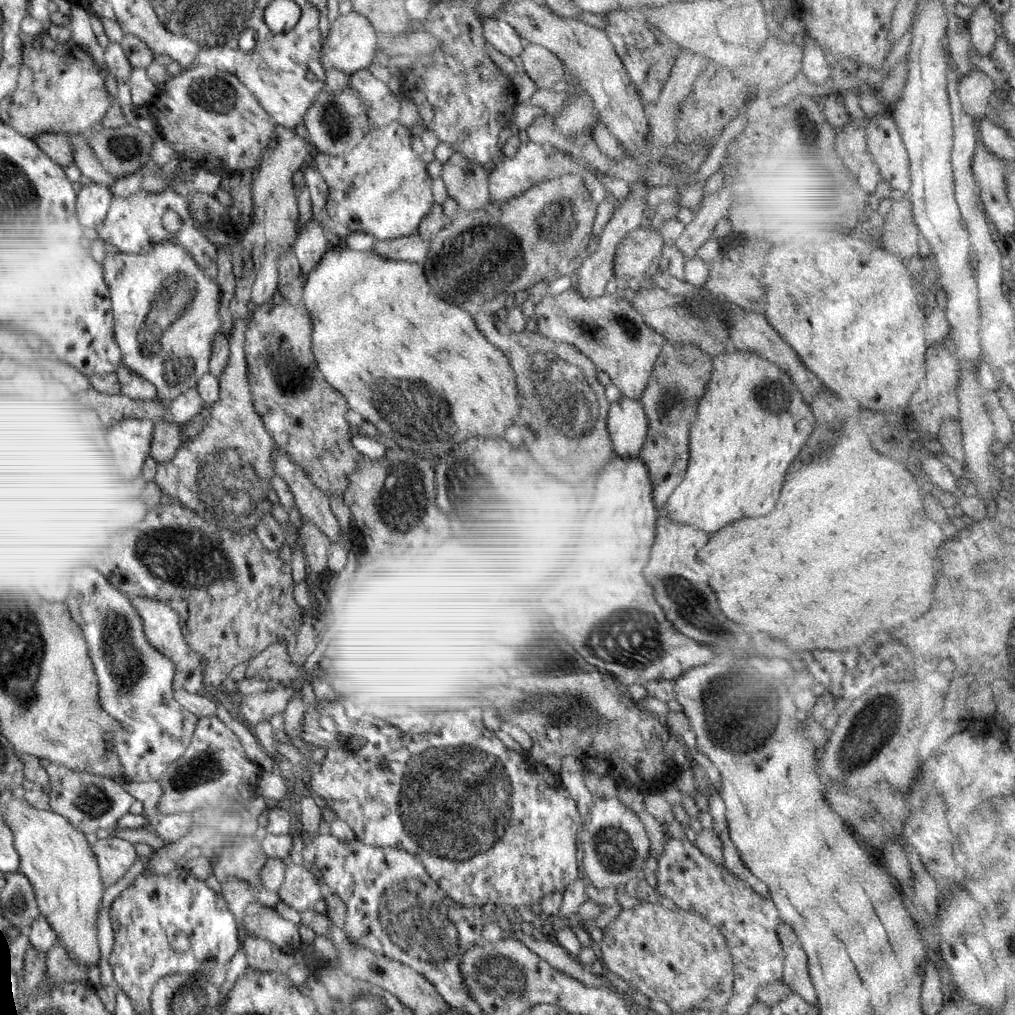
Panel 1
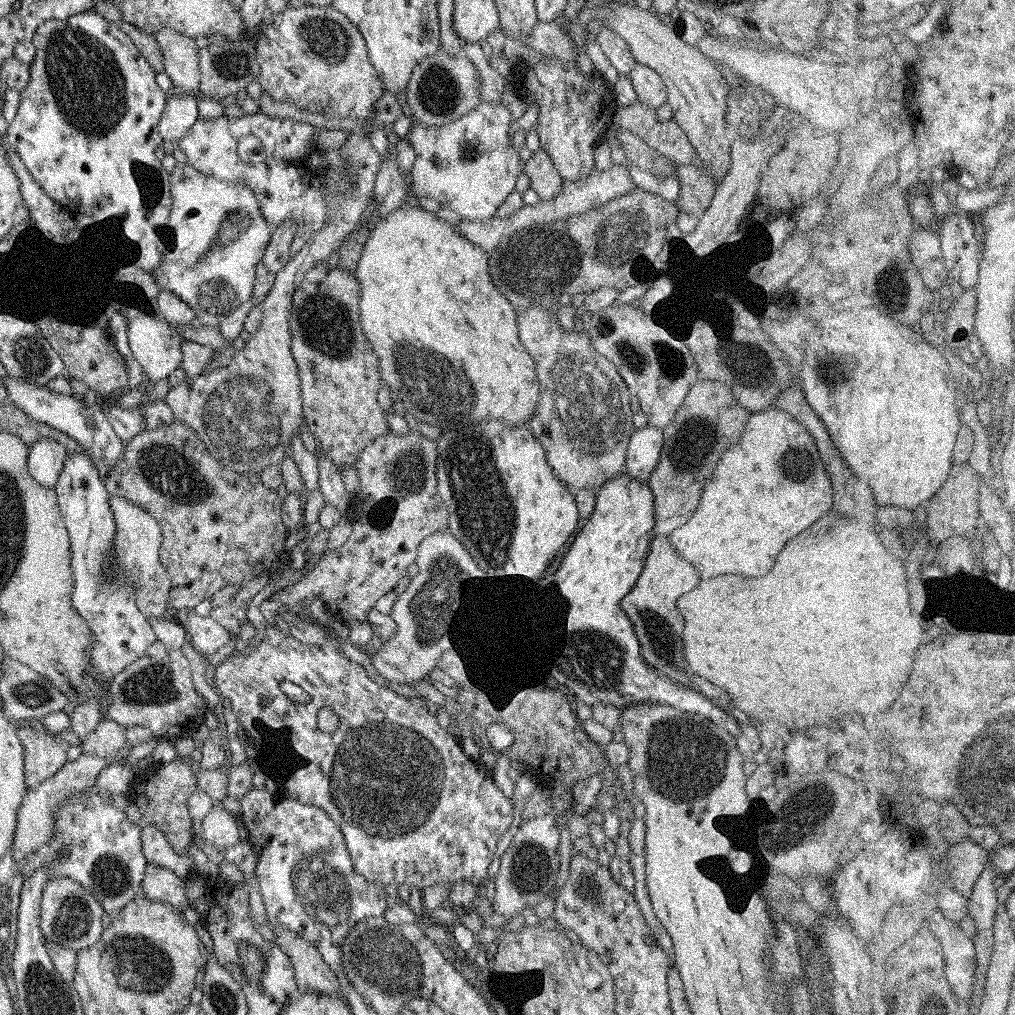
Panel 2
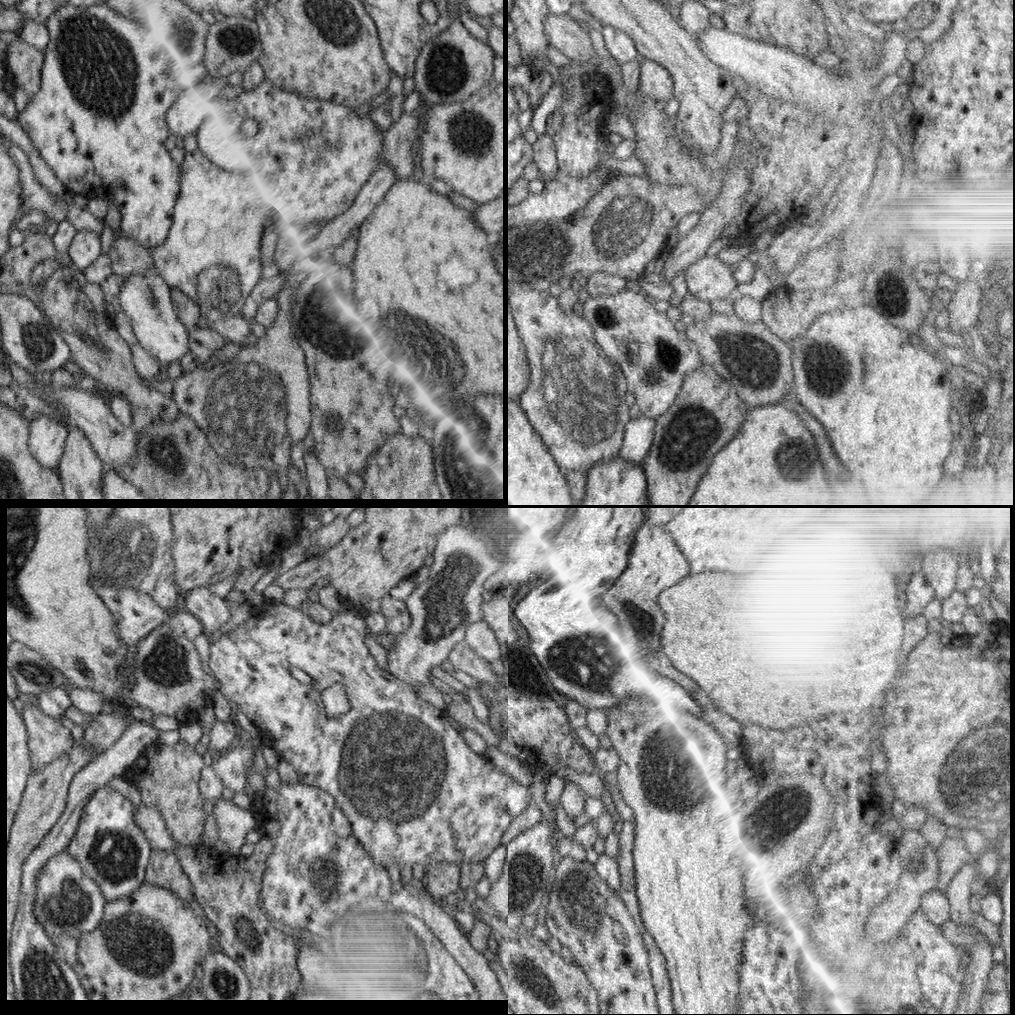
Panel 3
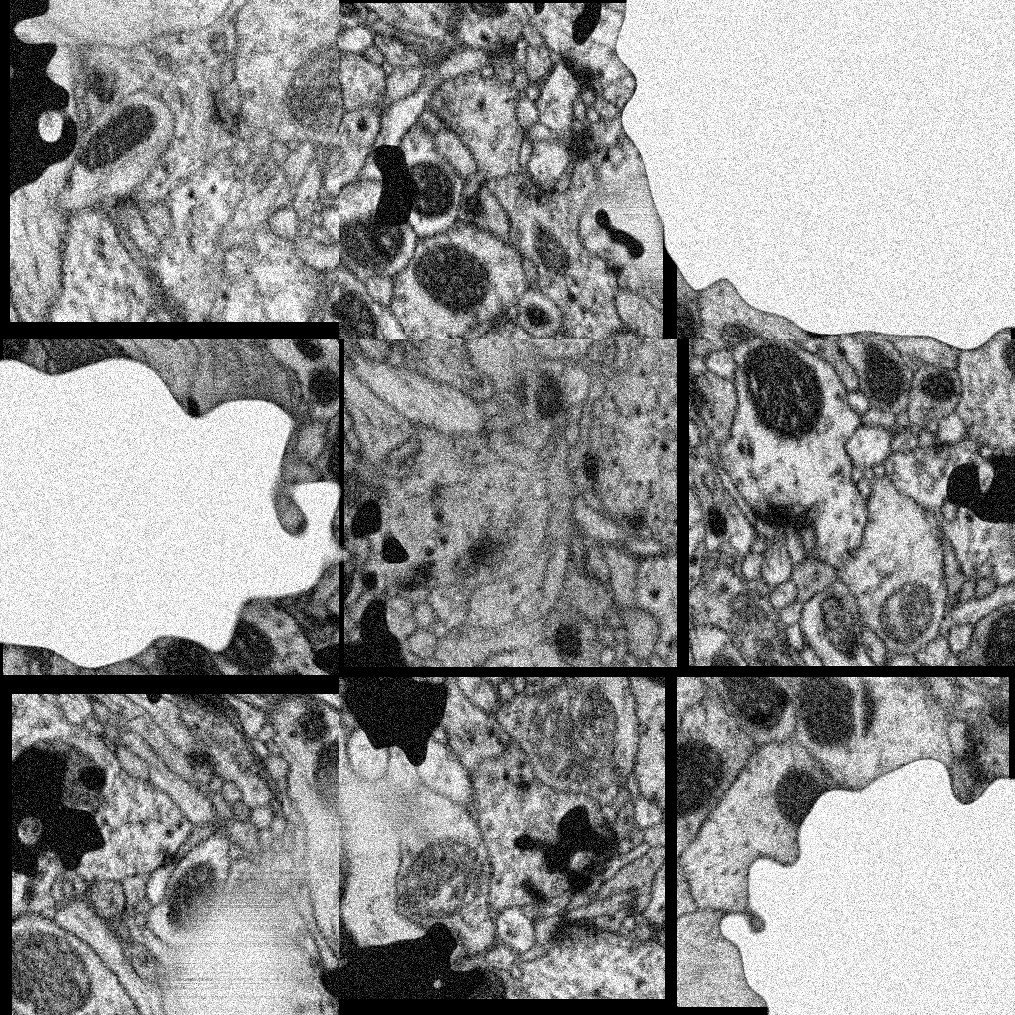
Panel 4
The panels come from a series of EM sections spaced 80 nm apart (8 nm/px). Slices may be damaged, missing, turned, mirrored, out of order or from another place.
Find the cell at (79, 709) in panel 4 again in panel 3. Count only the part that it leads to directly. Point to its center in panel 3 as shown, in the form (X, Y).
(449, 599)

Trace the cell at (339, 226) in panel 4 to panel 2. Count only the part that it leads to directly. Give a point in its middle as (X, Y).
(70, 916)

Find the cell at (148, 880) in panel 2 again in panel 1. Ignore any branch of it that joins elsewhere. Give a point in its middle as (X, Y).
(261, 954)

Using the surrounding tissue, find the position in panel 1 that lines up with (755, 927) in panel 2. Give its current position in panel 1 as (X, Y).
(849, 855)

